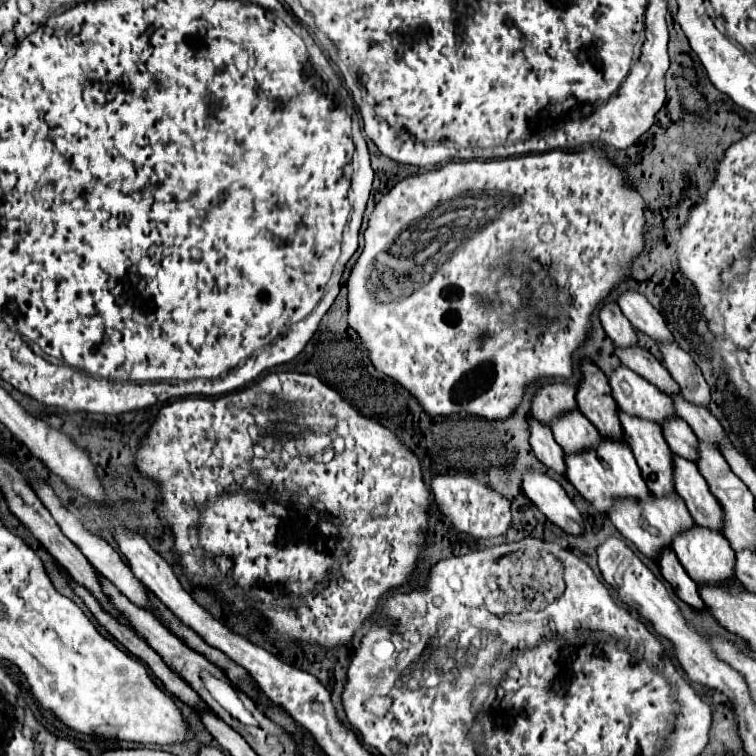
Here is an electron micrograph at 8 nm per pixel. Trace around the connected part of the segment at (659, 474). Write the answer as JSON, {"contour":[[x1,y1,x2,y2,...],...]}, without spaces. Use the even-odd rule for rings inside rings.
{"contour":[[619,410,619,420,623,426,623,438,631,446,649,490,659,496,661,492,669,492,669,488,673,488,673,464,669,464,671,450,665,444,659,424,631,416,623,410]]}

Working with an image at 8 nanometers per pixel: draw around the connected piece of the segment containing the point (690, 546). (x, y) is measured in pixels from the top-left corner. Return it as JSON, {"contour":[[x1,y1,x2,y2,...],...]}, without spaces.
{"contour":[[693,524,673,538,671,548,677,554,681,566,685,566,685,572,695,582,701,582,701,580,729,580,729,576,733,576,733,550,729,546,729,542,725,540,725,536,717,530,713,530,713,528]]}

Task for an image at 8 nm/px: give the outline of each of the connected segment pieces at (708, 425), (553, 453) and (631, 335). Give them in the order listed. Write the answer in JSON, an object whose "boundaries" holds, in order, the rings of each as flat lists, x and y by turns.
{"boundaries":[[[673,394,671,400,675,406,675,414,691,426,699,440,713,440,713,444,717,444,717,436,723,434,723,426,709,408,685,400,683,394]],[[529,416,527,420,529,424,529,444,535,452,535,456,549,468,553,468,559,474,565,474,565,468,561,468,561,452,563,448,553,440,553,432,549,432,549,428,545,424,541,424,537,418]],[[609,300,601,306,599,320,601,320,603,330,607,332,607,336,615,342,615,346,637,344,637,334,635,334,633,326,629,324,629,320,623,316,623,312,619,310,619,306,613,300]]]}

